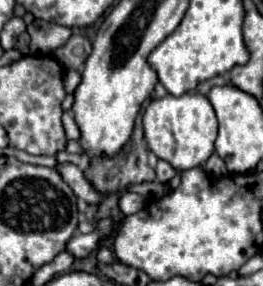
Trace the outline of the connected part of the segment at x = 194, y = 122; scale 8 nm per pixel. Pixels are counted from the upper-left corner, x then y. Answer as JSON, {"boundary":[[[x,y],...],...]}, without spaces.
{"boundary":[[[186,92],[182,96],[154,98],[142,116],[144,138],[148,148],[160,158],[172,164],[176,170],[188,170],[202,166],[214,152],[214,140],[218,136],[218,120],[214,116],[212,104],[204,94]]]}

